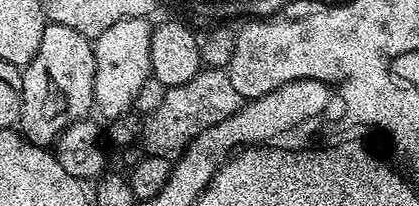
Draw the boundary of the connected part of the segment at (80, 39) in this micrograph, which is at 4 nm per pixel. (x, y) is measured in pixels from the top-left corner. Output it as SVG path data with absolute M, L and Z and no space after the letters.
M46 22L43 41L39 41L39 53L35 53L35 57L25 64L21 72L20 134L29 142L48 148L58 138L59 133L64 132L75 120L86 118L94 110L94 81L95 53L92 42L83 33L75 33L75 29L67 29L67 25Z

